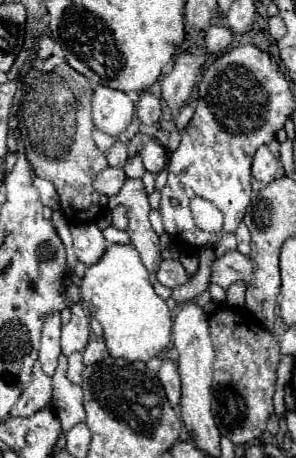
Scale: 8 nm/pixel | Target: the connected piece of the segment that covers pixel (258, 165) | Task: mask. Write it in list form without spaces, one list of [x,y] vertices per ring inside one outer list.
[[[261,145],[253,155],[253,177],[261,183],[269,183],[275,179],[279,169],[279,159],[269,151],[267,145]]]

